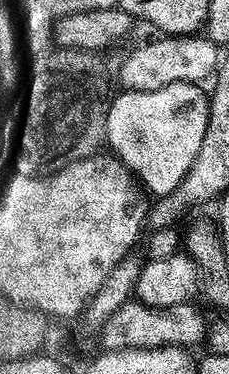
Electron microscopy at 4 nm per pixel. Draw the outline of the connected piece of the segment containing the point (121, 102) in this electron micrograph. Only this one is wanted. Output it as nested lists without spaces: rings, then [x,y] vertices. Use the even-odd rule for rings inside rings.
[[[188,81],[171,83],[155,91],[121,91],[109,107],[108,148],[133,170],[154,198],[165,197],[180,188],[203,147],[211,97],[201,89],[204,88],[200,84]]]

